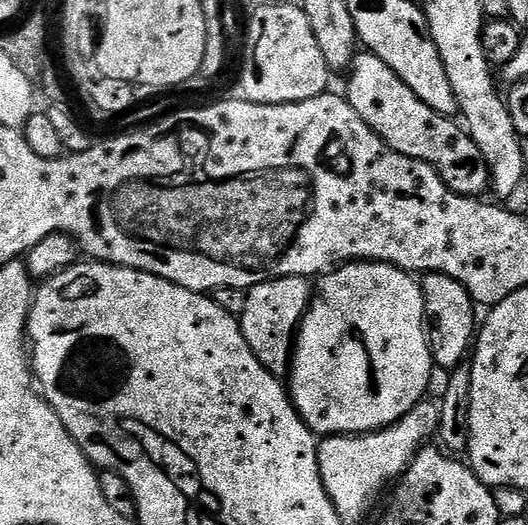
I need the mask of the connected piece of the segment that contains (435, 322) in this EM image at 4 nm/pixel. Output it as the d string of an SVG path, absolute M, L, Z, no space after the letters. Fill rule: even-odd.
M424 273L421 277L423 286L423 302L427 312L427 342L431 348L431 359L444 371L456 369L464 364L472 352L477 340L477 321L475 325L475 300L469 291L457 279L449 279L449 275L440 273Z

